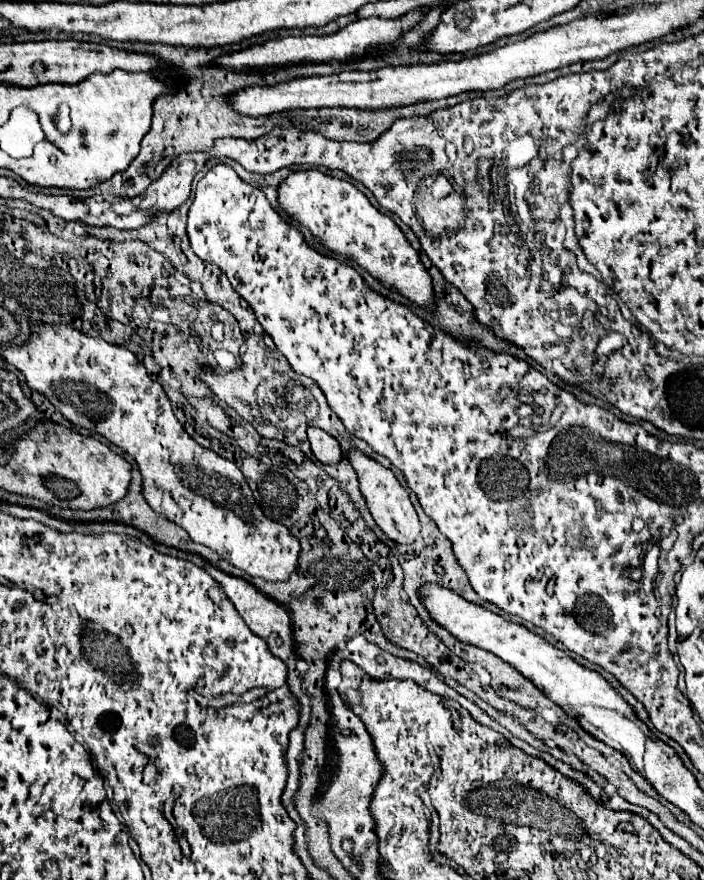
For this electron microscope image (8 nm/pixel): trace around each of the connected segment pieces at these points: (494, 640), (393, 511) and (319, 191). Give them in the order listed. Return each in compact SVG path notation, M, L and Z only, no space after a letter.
M422 584L418 588L418 594L422 600L422 606L428 610L430 618L434 622L438 622L442 628L446 628L460 642L474 644L474 646L502 658L506 664L516 668L524 678L534 682L534 686L540 688L552 702L556 702L562 708L568 708L568 714L574 716L574 712L570 712L570 708L576 708L582 704L594 704L594 706L602 706L602 708L624 714L626 718L636 722L644 734L650 734L646 724L642 724L636 718L634 710L616 694L616 690L598 672L576 664L566 652L558 650L550 642L546 642L542 636L528 630L526 626L510 622L510 620L490 612L484 606L468 602L460 594L452 592L450 588L444 588L440 584Z
M350 448L346 452L346 458L350 460L352 468L358 474L358 488L360 488L362 496L366 498L366 506L368 506L374 522L378 524L378 528L396 544L412 544L420 534L420 520L418 520L418 514L408 498L408 492L400 486L394 472L384 468L380 462L366 456L358 448Z
M318 170L292 172L278 190L280 206L290 218L302 222L330 250L354 258L384 286L400 292L408 300L432 308L432 280L422 266L418 252L408 244L402 230L392 218L380 214L370 200L358 192L348 180L326 176Z

